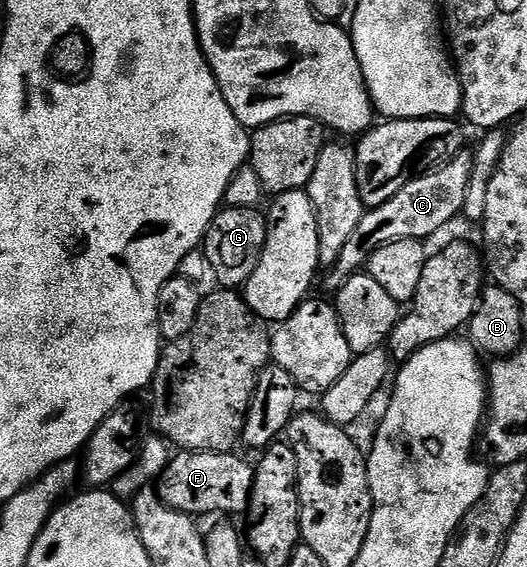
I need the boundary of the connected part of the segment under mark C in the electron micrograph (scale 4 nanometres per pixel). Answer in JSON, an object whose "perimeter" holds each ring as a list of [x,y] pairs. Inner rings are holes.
{"perimeter":[[[463,150],[457,156],[439,164],[437,168],[415,175],[395,196],[388,198],[388,202],[366,211],[360,218],[360,226],[356,226],[356,230],[352,230],[348,237],[333,269],[325,273],[327,286],[331,290],[337,290],[349,276],[361,273],[371,254],[380,246],[393,240],[423,241],[444,222],[461,213],[464,198],[468,194],[468,178],[472,178],[473,165],[473,155]]]}

